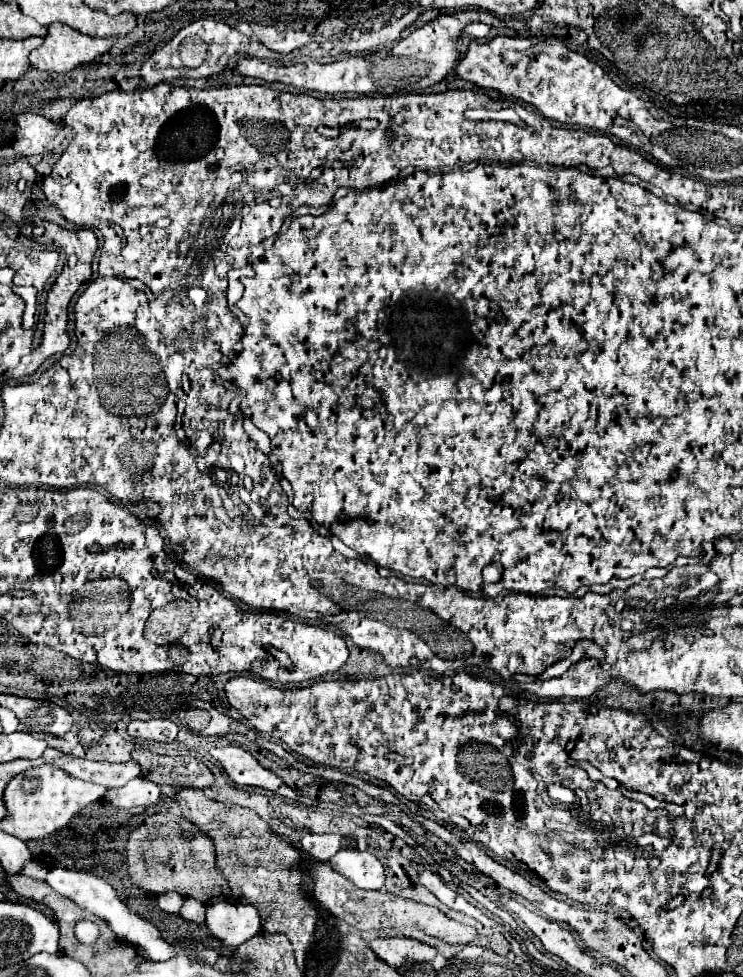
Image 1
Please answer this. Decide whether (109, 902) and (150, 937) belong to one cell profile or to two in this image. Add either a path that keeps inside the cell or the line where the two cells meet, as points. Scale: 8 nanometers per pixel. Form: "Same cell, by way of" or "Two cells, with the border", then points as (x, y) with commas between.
Same cell, by way of (127, 924)

